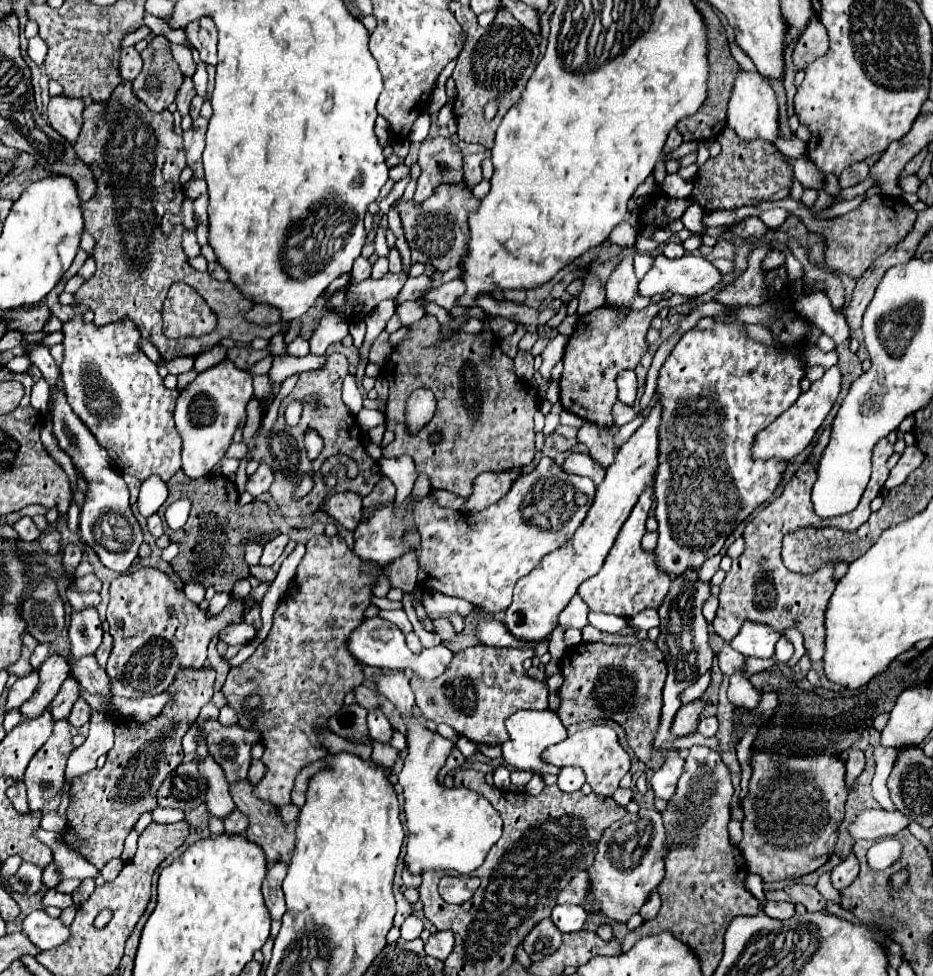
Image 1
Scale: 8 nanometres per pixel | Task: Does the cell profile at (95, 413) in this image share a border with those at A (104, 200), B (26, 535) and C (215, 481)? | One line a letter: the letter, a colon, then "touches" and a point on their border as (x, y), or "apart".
A: touches (119, 322)
B: apart
C: touches (173, 476)

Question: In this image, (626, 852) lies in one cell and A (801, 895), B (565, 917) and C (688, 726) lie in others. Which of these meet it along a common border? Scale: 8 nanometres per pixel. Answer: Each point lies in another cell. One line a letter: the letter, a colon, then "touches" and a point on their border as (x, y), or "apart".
A: apart
B: touches (584, 910)
C: apart

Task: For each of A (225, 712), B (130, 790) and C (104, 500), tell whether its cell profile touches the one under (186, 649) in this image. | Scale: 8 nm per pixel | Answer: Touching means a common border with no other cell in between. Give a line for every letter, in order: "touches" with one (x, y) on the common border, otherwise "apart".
A: apart
B: touches (180, 671)
C: touches (126, 571)

